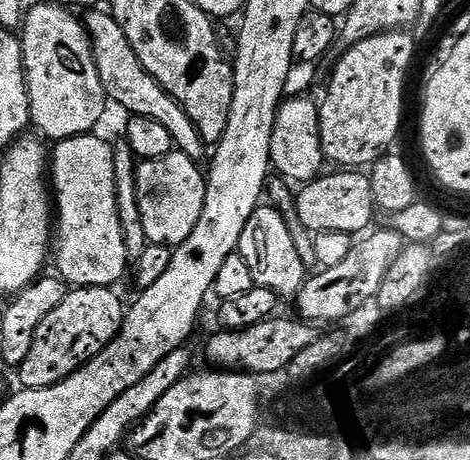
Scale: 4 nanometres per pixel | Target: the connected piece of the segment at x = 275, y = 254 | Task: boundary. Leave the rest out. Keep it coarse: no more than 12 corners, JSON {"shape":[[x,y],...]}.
{"shape":[[251,215],[241,257],[254,286],[296,298],[307,272],[285,217]]}

